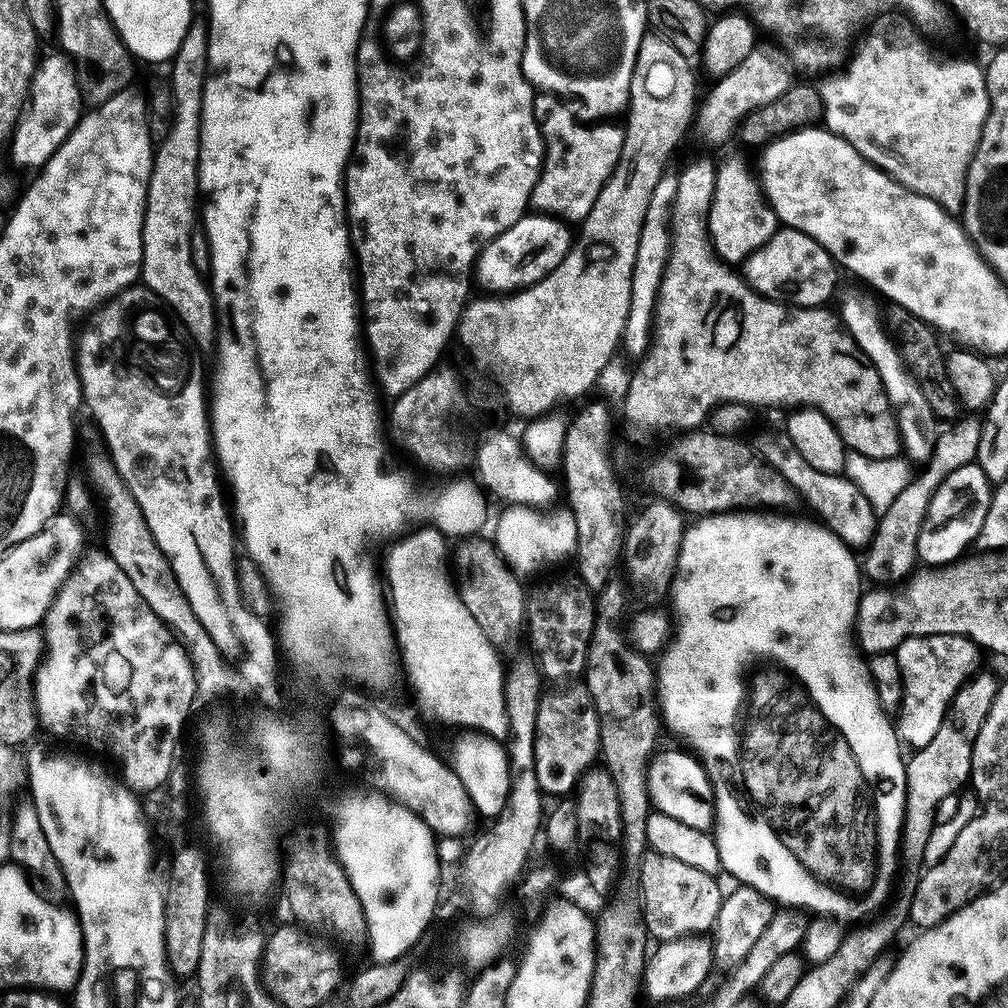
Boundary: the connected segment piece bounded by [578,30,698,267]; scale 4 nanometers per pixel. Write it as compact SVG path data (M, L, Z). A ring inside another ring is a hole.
M645 31L638 46L620 161L602 186L590 214L579 225L578 248L604 244L604 248L612 248L612 252L620 252L620 256L594 256L592 264L596 264L596 260L604 260L604 264L612 264L612 260L624 264L624 260L628 260L630 267L635 266L639 235L642 234L651 192L665 175L664 162L687 130L688 123L693 123L697 111L696 76L688 65L689 57L667 35L656 32Z

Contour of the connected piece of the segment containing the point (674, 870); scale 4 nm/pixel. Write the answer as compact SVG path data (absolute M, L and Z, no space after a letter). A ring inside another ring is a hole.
M653 850L645 851L644 861L640 864L640 899L644 909L644 926L648 929L649 937L653 941L678 940L681 936L705 933L717 923L722 893L716 885L717 877L704 873L695 866L686 865L678 858L668 857L666 854Z

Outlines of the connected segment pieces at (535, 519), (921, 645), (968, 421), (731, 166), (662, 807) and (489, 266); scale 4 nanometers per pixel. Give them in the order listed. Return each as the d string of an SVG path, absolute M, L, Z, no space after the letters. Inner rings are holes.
M508 506L496 524L494 543L508 567L521 578L532 576L551 564L560 564L576 551L575 516L568 506L543 512L535 506Z
M948 633L911 636L903 640L894 650L903 688L910 688L912 696L918 698L918 700L903 700L898 716L898 720L912 720L912 724L918 722L918 726L914 726L914 732L910 734L910 741L916 736L932 738L934 734L938 734L938 726L942 726L942 718L948 713L948 707L952 705L956 692L963 688L977 671L975 668L980 660L980 654L982 654L981 649L975 640Z
M968 414L968 417L957 419L951 425L952 432L944 432L930 448L930 455L923 465L924 473L920 477L909 481L907 487L890 502L885 512L879 513L876 533L872 536L872 543L867 549L868 557L862 560L862 572L880 586L892 586L903 581L913 571L917 563L916 543L918 534L924 529L924 519L928 517L930 498L936 493L940 483L958 466L966 466L976 460L979 438L982 436L982 420L979 415Z
M730 156L717 165L714 198L708 215L708 230L717 255L727 263L743 261L754 249L760 248L777 231L779 220L767 200L759 179L754 178L745 160Z
M687 751L659 752L647 762L647 787L651 807L688 826L705 831L711 829L714 824L713 791L704 765Z
M525 214L514 226L498 234L480 249L474 265L474 276L488 294L511 294L530 287L547 276L566 259L568 243L574 236L568 233L569 225L547 214Z

